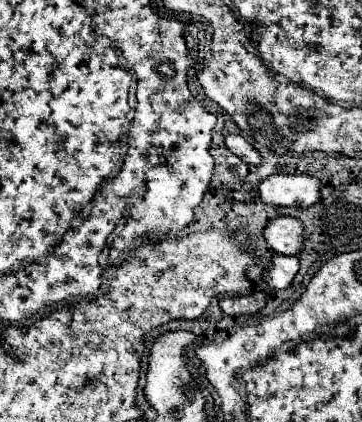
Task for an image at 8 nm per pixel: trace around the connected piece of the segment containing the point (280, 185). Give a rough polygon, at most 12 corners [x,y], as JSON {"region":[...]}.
{"region":[[271,174],[259,196],[271,206],[305,208],[319,202],[309,174]]}

